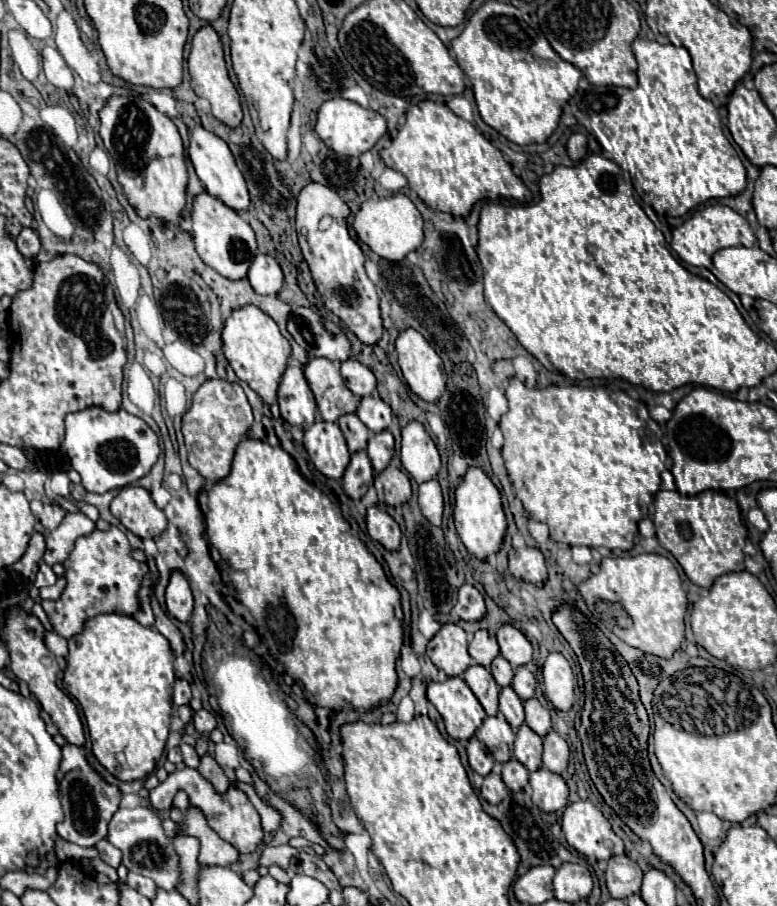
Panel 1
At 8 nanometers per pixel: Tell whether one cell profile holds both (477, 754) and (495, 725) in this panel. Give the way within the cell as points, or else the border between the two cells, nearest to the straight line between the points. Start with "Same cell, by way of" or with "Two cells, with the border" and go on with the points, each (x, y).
Two cells, with the border (475, 735), (488, 747), (489, 753), (492, 753), (492, 756), (497, 760), (498, 765)

